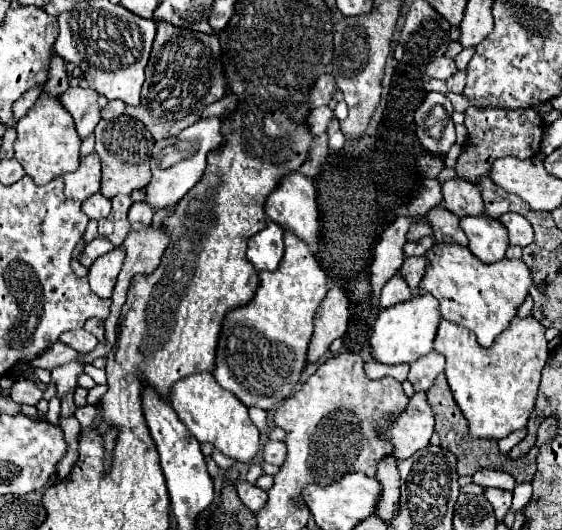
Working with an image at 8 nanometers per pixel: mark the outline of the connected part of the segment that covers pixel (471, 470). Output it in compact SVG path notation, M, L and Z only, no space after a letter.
M439 374L435 378L435 384L431 386L431 390L427 392L427 402L429 406L433 408L433 414L435 414L435 432L441 436L441 446L449 452L453 452L457 456L457 472L463 476L473 476L479 468L493 468L493 470L501 470L501 472L507 472L515 478L517 484L521 482L531 482L531 478L535 476L535 470L537 470L537 450L539 446L531 448L529 454L521 460L509 460L505 454L499 452L497 448L497 442L495 440L479 440L479 438L473 438L469 436L469 428L467 428L467 420L465 416L461 414L459 406L455 404L453 400L453 394L447 386L447 380L443 374Z

